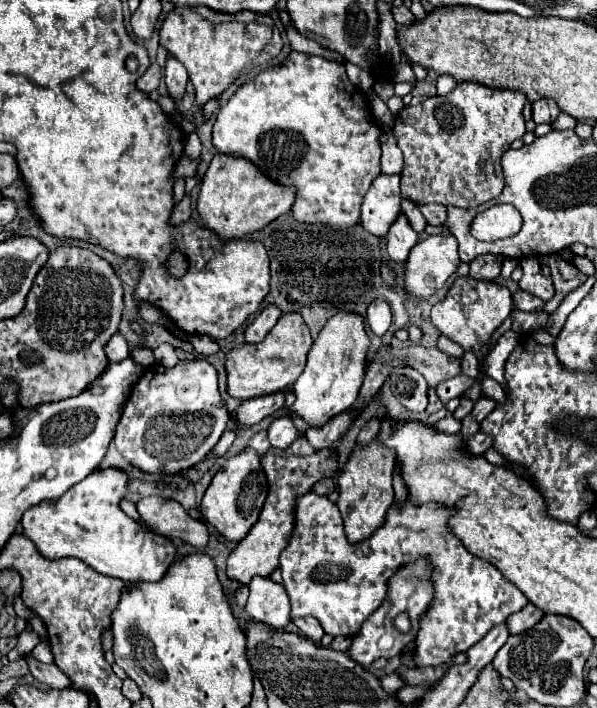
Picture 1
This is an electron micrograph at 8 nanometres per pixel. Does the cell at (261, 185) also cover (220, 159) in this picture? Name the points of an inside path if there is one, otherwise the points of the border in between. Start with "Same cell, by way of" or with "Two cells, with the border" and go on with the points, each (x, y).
Same cell, by way of (236, 183)

